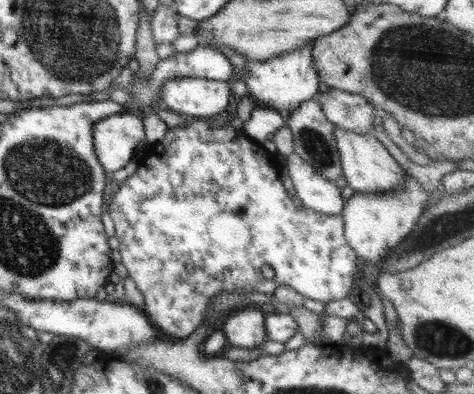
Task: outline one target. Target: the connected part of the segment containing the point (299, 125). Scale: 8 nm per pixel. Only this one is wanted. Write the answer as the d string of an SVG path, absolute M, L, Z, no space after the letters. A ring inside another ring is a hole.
M313 97L306 102L302 102L298 108L294 108L285 116L286 126L290 127L293 134L294 153L312 165L317 174L320 174L327 180L336 182L342 175L342 170L339 151L337 150L337 141L333 133L335 125L324 116L320 101Z

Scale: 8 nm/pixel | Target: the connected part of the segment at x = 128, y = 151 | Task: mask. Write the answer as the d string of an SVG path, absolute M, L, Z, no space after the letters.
M114 114L94 124L93 149L106 173L120 170L131 161L145 141L142 117Z

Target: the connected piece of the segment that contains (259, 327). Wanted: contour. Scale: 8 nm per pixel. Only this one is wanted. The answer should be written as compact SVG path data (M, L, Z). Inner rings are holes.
M244 306L231 311L222 324L229 346L243 349L260 348L266 340L265 313L259 306Z

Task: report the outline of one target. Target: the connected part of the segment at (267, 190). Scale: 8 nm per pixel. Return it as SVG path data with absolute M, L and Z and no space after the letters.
M188 117L187 125L168 128L162 141L149 144L145 149L144 160L138 170L124 182L119 184L118 192L114 194L110 204L110 217L114 221L115 237L119 241L121 263L126 268L129 278L136 283L138 291L144 295L145 314L150 322L166 337L185 339L194 330L200 328L208 318L208 308L214 304L220 294L236 294L248 296L254 292L271 295L280 286L290 286L307 299L330 302L346 298L357 288L358 255L344 237L344 224L340 215L320 214L308 208L298 208L294 205L292 196L287 193L281 181L281 166L279 157L268 145L252 140L243 130L236 130L231 122L224 118L223 126L211 126L214 117Z

